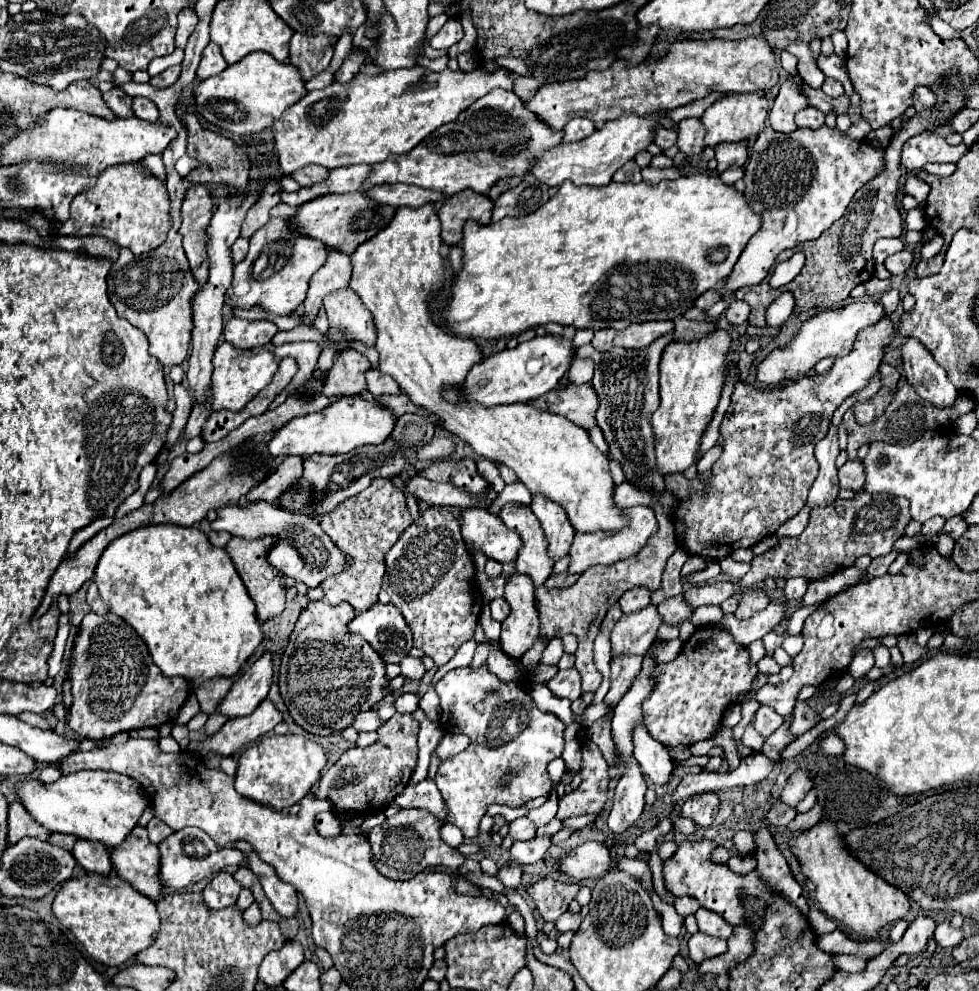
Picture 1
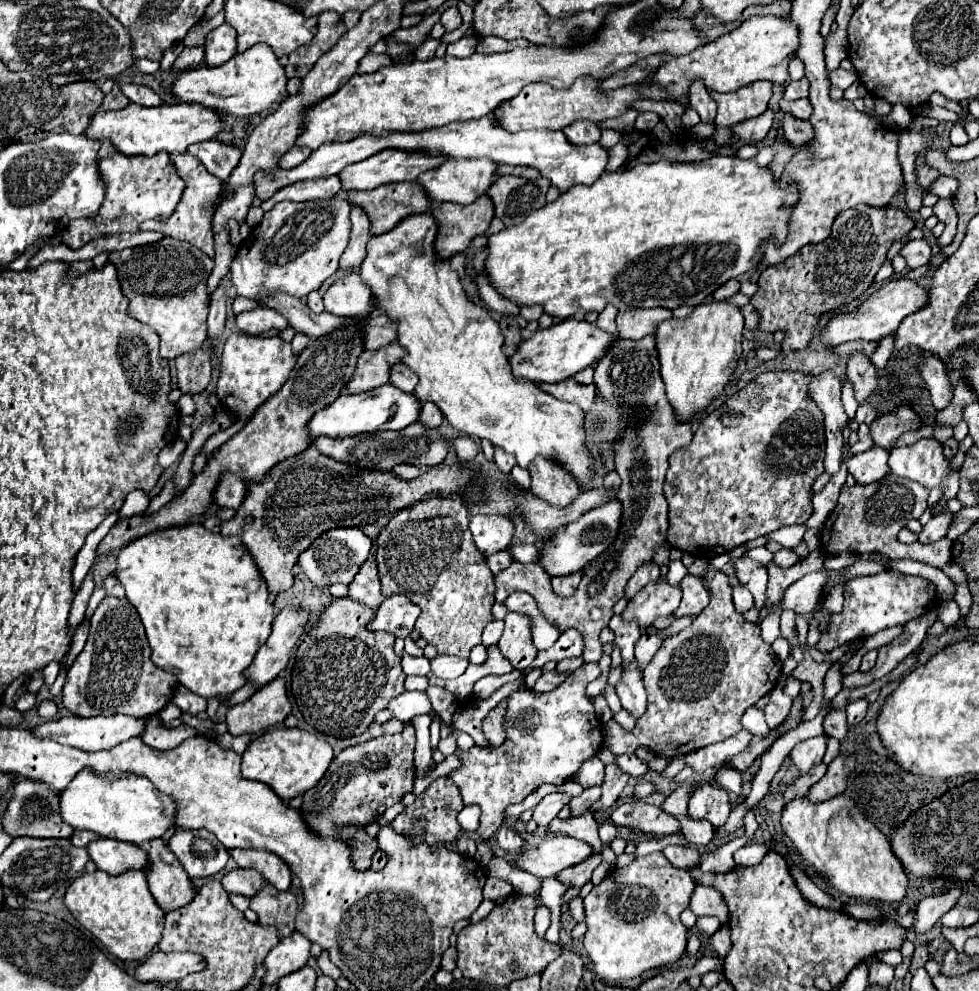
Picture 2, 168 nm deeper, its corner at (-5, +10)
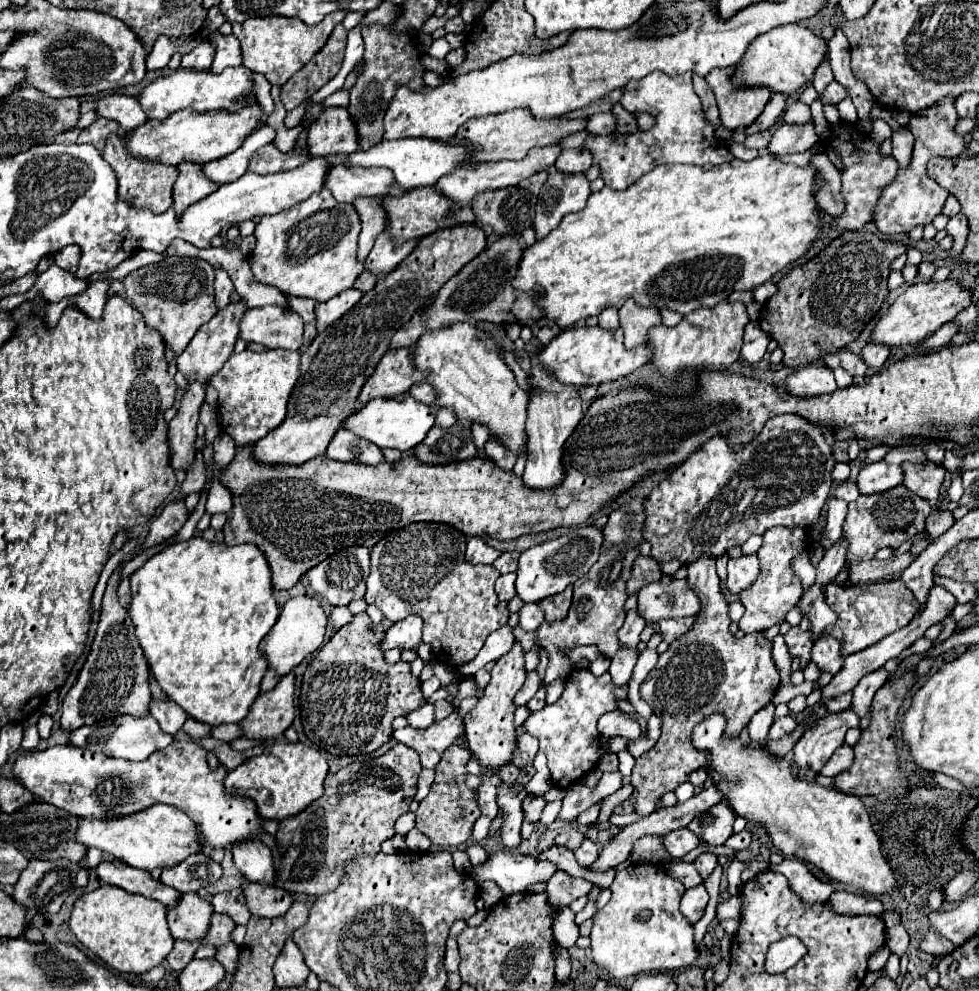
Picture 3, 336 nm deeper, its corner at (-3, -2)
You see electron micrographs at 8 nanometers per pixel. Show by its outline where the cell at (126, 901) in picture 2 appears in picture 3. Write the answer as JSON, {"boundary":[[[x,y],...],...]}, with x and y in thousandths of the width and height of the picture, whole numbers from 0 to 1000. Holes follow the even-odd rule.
{"boundary":[[[110,892],[84,902],[76,910],[72,938],[112,977],[131,983],[147,983],[155,979],[174,963],[178,955],[178,947],[170,932],[170,914],[165,914],[165,910],[147,906],[145,902],[133,902]]]}

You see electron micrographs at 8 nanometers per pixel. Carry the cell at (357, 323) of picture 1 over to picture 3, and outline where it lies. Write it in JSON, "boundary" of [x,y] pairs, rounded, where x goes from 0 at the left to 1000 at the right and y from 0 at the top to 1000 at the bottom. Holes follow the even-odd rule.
{"boundary":[[[364,291],[351,293],[349,297],[323,307],[323,325],[325,325],[325,333],[329,335],[333,329],[341,327],[345,321],[349,321],[349,317],[353,317],[360,309],[366,307],[366,303],[370,301],[370,295]]]}

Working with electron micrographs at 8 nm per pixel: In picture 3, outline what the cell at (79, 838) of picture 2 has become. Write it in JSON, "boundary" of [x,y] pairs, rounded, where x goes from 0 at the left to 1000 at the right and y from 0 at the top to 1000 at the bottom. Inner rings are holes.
{"boundary":[[[90,856],[86,870],[88,870],[90,876],[98,876],[102,870],[106,870],[106,860],[100,858],[100,856]]]}

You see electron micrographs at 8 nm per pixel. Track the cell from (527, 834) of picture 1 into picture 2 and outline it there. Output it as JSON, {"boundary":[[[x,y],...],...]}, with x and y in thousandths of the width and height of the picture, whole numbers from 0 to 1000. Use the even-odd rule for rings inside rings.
{"boundary":[[[562,801],[562,803],[552,807],[543,825],[550,829],[550,834],[560,834],[582,807],[584,805],[578,803],[578,801]]]}

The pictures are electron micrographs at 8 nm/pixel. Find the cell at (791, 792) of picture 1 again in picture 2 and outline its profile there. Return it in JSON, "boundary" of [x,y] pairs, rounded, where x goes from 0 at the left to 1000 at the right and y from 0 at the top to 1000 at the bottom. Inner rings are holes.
{"boundary":[[[838,741],[834,745],[821,747],[821,749],[817,749],[817,751],[813,751],[809,755],[807,765],[809,765],[809,769],[815,773],[815,777],[819,781],[823,781],[831,771],[840,769],[842,759],[844,759],[844,747],[846,747],[846,743]]]}

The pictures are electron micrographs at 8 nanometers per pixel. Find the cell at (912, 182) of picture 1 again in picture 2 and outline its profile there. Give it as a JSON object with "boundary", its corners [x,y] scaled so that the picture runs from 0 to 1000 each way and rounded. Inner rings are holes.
{"boundary":[[[960,178],[960,180],[952,186],[952,194],[954,194],[958,200],[974,200],[977,194],[979,194],[979,184],[977,184],[974,180]]]}

